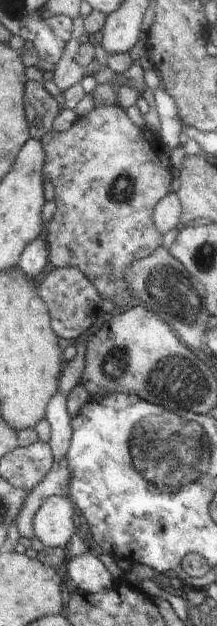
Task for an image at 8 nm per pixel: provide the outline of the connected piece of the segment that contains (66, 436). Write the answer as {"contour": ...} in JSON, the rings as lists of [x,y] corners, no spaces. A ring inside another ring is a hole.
{"contour":[[[61,391],[51,398],[50,405],[47,406],[47,422],[51,425],[51,440],[49,442],[52,455],[59,461],[66,458],[70,449],[72,437],[71,428],[72,416],[68,413],[66,397]]]}

